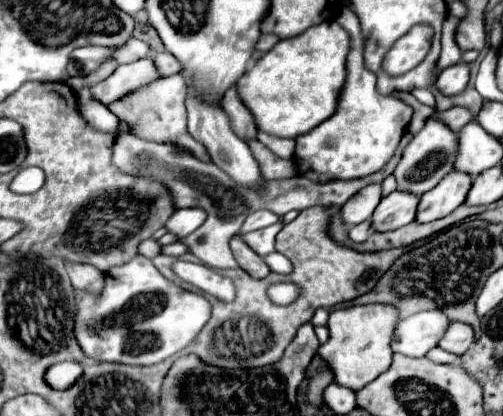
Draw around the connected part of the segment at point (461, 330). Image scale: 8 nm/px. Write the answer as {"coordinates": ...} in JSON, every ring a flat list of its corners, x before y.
{"coordinates":[[454,321,452,327,448,327,448,331,444,333,444,339,438,343,438,347,462,355,468,351,468,347,474,343,474,329,466,323]]}

